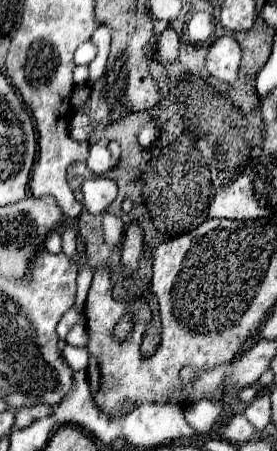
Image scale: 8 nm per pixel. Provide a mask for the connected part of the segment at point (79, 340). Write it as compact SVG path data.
M78 321L70 333L68 333L68 343L74 345L74 347L86 347L88 343L88 331L86 331L86 321Z

